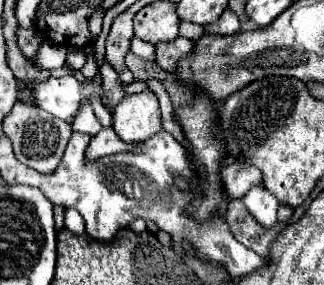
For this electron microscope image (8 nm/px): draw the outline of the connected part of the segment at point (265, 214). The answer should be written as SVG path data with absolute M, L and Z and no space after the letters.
M262 184L254 186L244 198L242 202L246 204L246 208L250 210L250 214L266 228L276 224L276 212L280 202L272 196L272 192L268 192Z

